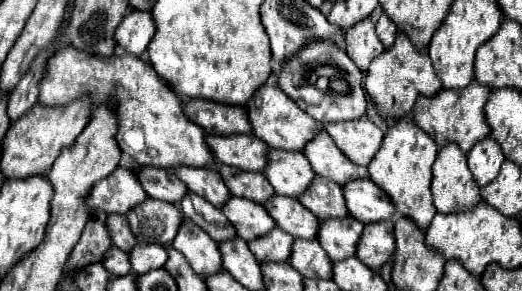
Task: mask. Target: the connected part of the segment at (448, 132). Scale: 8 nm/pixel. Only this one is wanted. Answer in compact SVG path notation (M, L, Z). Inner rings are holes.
M472 79L470 85L464 87L462 91L440 89L432 97L420 95L418 101L414 103L412 119L416 121L418 127L428 131L438 141L440 147L454 141L454 143L460 145L460 149L464 149L468 153L474 147L476 141L484 139L490 133L490 127L488 127L488 121L486 121L486 115L484 115L484 107L488 103L490 93L492 93L492 89L488 85L482 85L476 79Z

